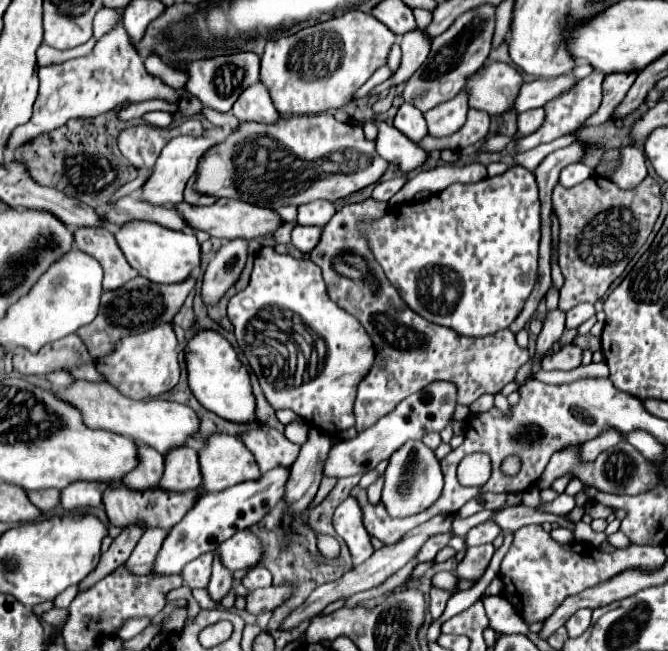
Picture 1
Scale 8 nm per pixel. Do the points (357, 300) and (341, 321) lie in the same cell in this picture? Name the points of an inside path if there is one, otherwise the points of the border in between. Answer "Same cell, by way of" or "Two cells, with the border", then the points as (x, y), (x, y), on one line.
Two cells, with the border (310, 259), (320, 267), (330, 298), (340, 308), (358, 318), (376, 347), (374, 363), (357, 387), (355, 400)

